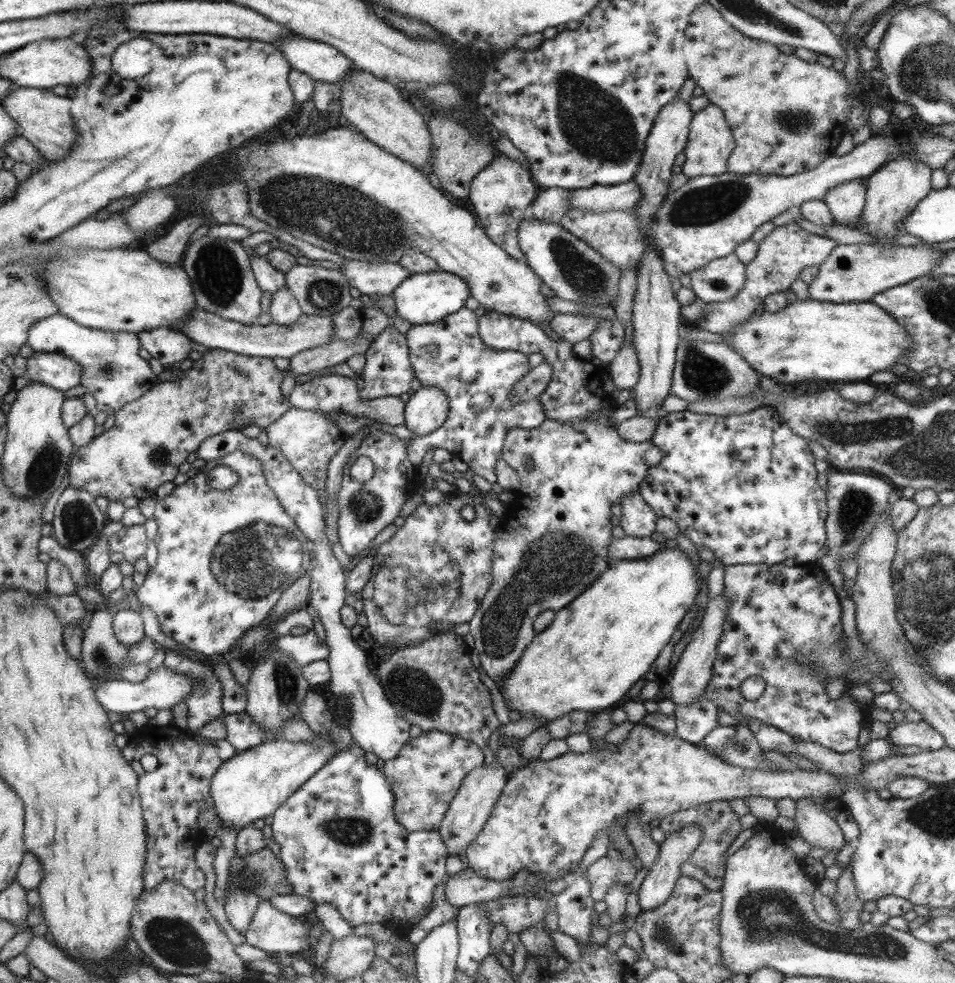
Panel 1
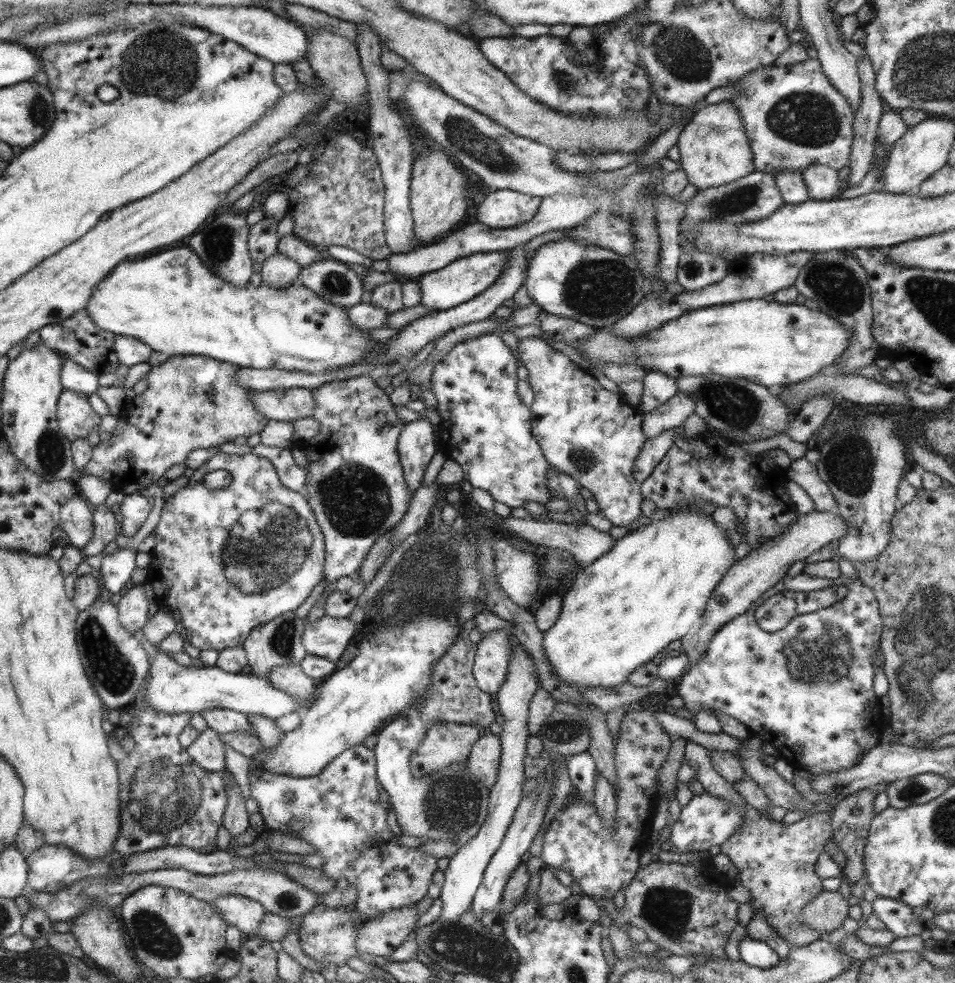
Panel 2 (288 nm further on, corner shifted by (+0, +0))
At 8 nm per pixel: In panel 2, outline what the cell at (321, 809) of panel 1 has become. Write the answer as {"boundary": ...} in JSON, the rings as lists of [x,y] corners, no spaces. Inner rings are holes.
{"boundary":[[[353,746],[351,750],[345,750],[343,754],[339,754],[331,764],[325,766],[325,770],[319,774],[319,776],[313,776],[313,778],[291,778],[291,776],[281,776],[281,774],[273,774],[271,770],[259,770],[257,768],[257,762],[251,758],[249,762],[249,790],[251,790],[251,798],[257,802],[257,808],[259,808],[259,814],[263,816],[263,822],[265,822],[265,832],[271,832],[271,830],[281,830],[283,834],[291,834],[295,838],[301,838],[305,842],[309,842],[317,854],[325,860],[323,868],[319,868],[323,872],[323,876],[327,880],[333,880],[337,882],[339,878],[345,878],[349,886],[357,888],[357,898],[355,898],[355,912],[361,914],[361,916],[377,916],[377,914],[389,914],[393,910],[401,910],[401,908],[407,908],[407,906],[415,906],[423,900],[423,896],[427,896],[427,888],[429,888],[429,882],[431,882],[431,876],[437,872],[437,858],[431,858],[427,854],[421,854],[417,852],[417,848],[403,848],[403,846],[397,846],[397,838],[393,838],[389,832],[387,832],[387,826],[385,826],[385,812],[379,804],[379,790],[377,790],[377,782],[375,780],[375,766],[377,766],[377,760],[375,760],[375,752],[367,750],[365,746]]]}

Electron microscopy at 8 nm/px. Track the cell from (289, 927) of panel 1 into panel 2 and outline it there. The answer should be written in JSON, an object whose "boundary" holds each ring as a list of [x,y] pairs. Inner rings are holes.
{"boundary":[[[233,894],[217,898],[213,906],[215,912],[227,920],[227,926],[237,928],[241,934],[259,934],[259,926],[263,926],[263,918],[267,916],[263,904]]]}

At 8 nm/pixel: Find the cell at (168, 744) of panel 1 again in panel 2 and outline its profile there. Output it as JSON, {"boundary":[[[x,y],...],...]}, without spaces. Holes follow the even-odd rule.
{"boundary":[[[143,698],[143,710],[135,708],[135,702],[127,704],[119,712],[119,720],[115,728],[119,734],[115,734],[113,746],[113,758],[117,762],[119,772],[119,788],[121,788],[121,804],[119,804],[119,818],[121,818],[121,832],[115,840],[115,852],[121,856],[133,856],[143,854],[159,848],[169,846],[185,846],[199,854],[211,854],[217,850],[215,846],[215,834],[219,826],[223,824],[223,814],[227,806],[227,792],[225,784],[221,784],[221,772],[207,772],[195,760],[191,754],[187,754],[187,746],[179,742],[179,734],[191,726],[193,714],[167,714],[159,712],[149,706],[149,702]],[[129,736],[137,742],[137,748],[131,754],[125,754],[119,746],[119,742]]]}

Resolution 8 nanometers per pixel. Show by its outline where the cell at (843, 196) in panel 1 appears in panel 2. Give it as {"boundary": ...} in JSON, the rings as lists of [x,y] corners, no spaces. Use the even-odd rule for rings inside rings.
{"boundary":[[[811,164],[801,174],[803,174],[805,188],[809,192],[809,200],[813,200],[813,202],[835,200],[839,190],[845,186],[845,182],[837,180],[837,170],[833,170],[829,166]]]}

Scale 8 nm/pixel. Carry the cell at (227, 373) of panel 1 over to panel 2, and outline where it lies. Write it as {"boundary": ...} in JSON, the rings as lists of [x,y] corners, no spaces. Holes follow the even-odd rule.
{"boundary":[[[171,356],[147,374],[147,390],[127,400],[119,426],[111,432],[109,442],[93,448],[89,464],[79,476],[107,480],[115,490],[129,486],[137,478],[157,482],[177,464],[185,464],[195,450],[219,448],[235,438],[263,434],[267,418],[251,404],[253,390],[235,382],[239,366],[219,362],[207,356]]]}

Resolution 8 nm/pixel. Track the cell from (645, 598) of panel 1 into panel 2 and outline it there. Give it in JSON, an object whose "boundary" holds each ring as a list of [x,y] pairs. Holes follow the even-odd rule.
{"boundary":[[[675,510],[663,520],[641,526],[631,534],[619,538],[607,554],[581,568],[569,584],[569,590],[561,594],[563,606],[557,622],[543,634],[543,652],[553,668],[553,676],[565,686],[579,690],[587,688],[615,688],[627,682],[627,676],[641,664],[647,664],[667,644],[681,640],[689,634],[691,626],[705,612],[707,600],[713,590],[735,564],[735,550],[725,532],[699,512]]]}

